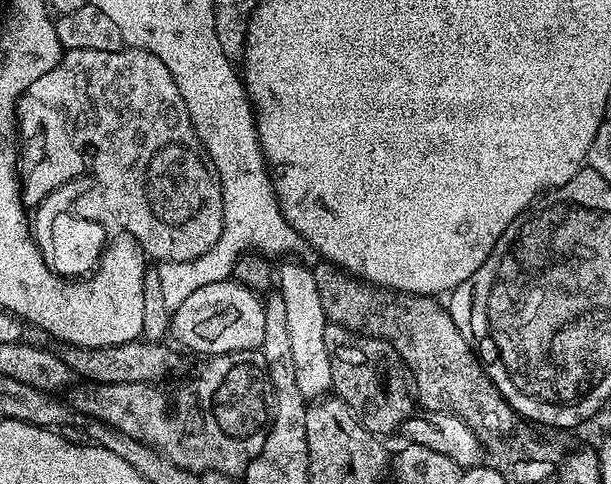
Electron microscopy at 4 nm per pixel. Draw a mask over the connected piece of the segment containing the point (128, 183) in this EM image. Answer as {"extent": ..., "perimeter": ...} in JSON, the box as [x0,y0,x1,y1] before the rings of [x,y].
{"extent":[18,47,224,262],"perimeter":[[[127,47],[93,53],[69,49],[42,79],[30,83],[18,109],[18,156],[24,161],[24,185],[28,185],[28,189],[24,189],[25,206],[31,207],[49,187],[74,172],[76,133],[72,133],[72,121],[76,121],[76,117],[120,117],[120,141],[132,141],[132,145],[128,145],[128,157],[124,157],[124,165],[120,165],[120,201],[116,201],[112,209],[120,213],[120,221],[128,225],[128,234],[151,260],[153,257],[153,262],[193,261],[218,243],[218,235],[224,230],[220,177],[194,131],[186,99],[182,99],[174,75],[170,75],[158,55]]]}

